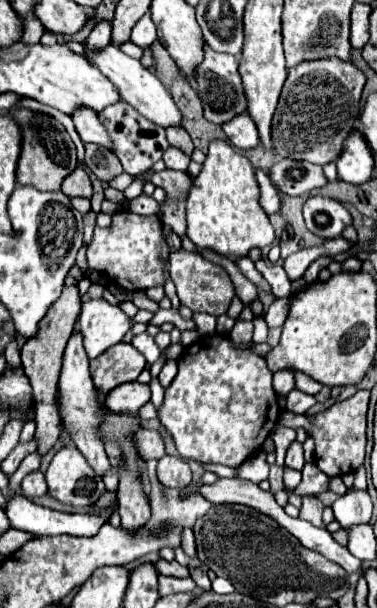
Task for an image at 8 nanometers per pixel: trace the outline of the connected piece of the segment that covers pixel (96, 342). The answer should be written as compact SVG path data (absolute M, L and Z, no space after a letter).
M101 298L83 304L79 328L87 356L97 358L107 348L123 340L123 336L131 328L131 320L119 306L113 306Z

